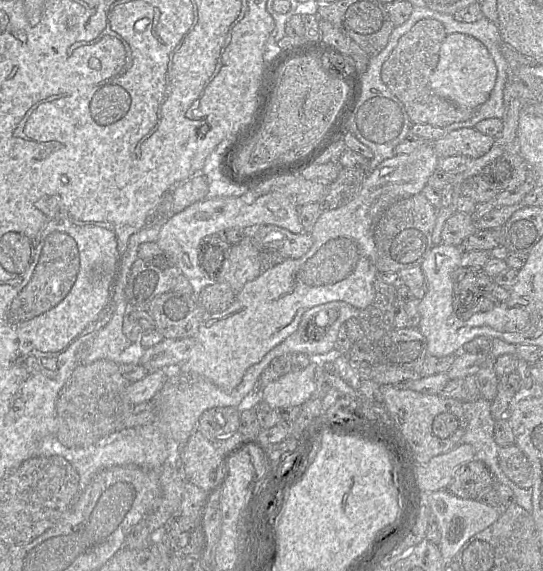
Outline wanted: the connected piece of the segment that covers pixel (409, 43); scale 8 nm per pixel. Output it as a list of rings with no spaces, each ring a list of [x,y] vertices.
[[[421,19],[399,39],[382,66],[382,81],[403,103],[413,124],[444,128],[452,123],[466,121],[475,113],[476,109],[459,106],[436,95],[430,88],[429,78],[438,64],[440,47],[446,36],[445,29],[438,20]]]

